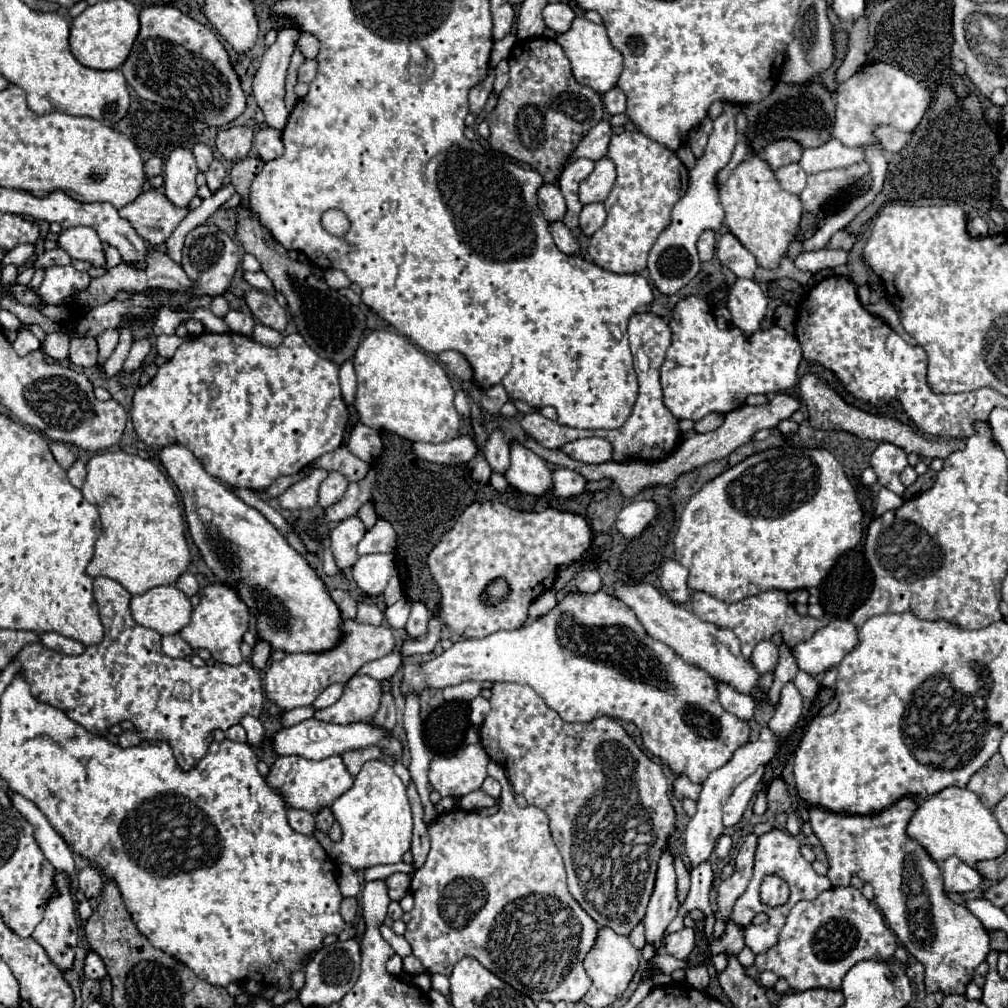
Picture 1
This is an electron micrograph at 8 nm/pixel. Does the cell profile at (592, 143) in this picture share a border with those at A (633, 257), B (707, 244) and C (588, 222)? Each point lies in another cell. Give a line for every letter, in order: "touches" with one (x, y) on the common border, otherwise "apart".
A: touches (607, 145)
B: apart
C: apart

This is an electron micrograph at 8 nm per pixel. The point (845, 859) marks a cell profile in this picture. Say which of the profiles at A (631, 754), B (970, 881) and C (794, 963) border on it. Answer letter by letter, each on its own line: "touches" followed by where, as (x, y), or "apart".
A: apart
B: touches (942, 878)
C: touches (884, 921)

